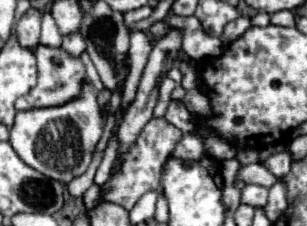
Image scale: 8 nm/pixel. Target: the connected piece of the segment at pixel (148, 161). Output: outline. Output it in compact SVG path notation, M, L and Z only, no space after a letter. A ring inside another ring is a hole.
M152 118L144 132L138 136L132 152L128 152L123 156L123 162L118 169L112 169L109 179L101 186L104 192L104 200L120 204L122 208L130 210L138 198L150 190L161 189L161 171L163 163L170 156L172 148L176 146L176 140L180 140L182 132L178 128L174 128L172 124L168 124L164 118Z

